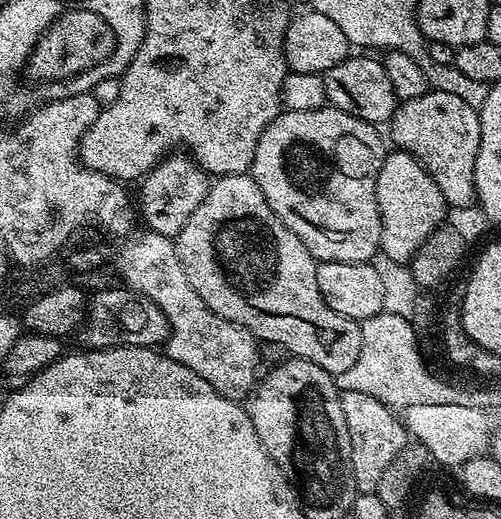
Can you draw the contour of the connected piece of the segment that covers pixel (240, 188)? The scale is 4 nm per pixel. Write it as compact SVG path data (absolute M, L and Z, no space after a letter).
M237 172L231 176L217 177L211 183L204 202L200 202L200 206L196 206L196 214L192 214L192 218L188 218L188 222L184 222L184 230L180 230L180 234L176 238L176 247L180 266L184 266L184 274L188 278L188 282L192 282L192 290L196 290L196 294L200 294L203 302L213 312L220 314L220 318L228 318L232 322L244 326L259 341L267 340L270 344L279 344L286 354L312 362L333 377L343 374L350 367L356 365L356 358L359 357L361 348L361 323L352 318L344 318L344 314L336 314L336 310L332 310L332 306L328 306L328 302L324 302L324 298L320 294L320 286L316 286L316 266L319 261L314 259L308 246L304 246L304 242L300 242L300 238L296 238L296 234L292 234L292 230L288 230L288 226L284 226L284 222L280 222L280 218L276 218L272 206L268 206L268 198L264 198L264 190L260 190L260 186L256 186L253 176Z

